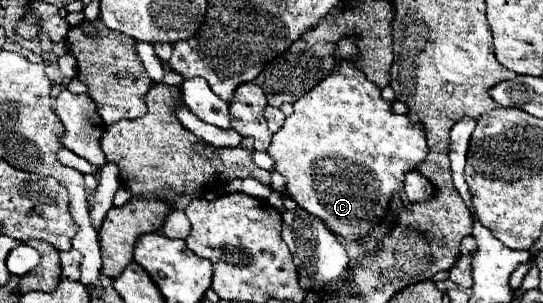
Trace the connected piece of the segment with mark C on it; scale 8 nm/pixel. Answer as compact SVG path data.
M341 39L337 43L335 57L341 59L341 67L293 103L293 115L289 115L283 127L273 135L267 153L275 163L273 169L287 179L289 195L301 209L323 221L333 233L347 241L361 243L385 223L393 195L403 193L405 175L417 171L429 155L429 147L423 125L413 123L407 115L393 113L391 105L383 101L381 89L351 65L351 57L357 53L353 41L355 39Z

